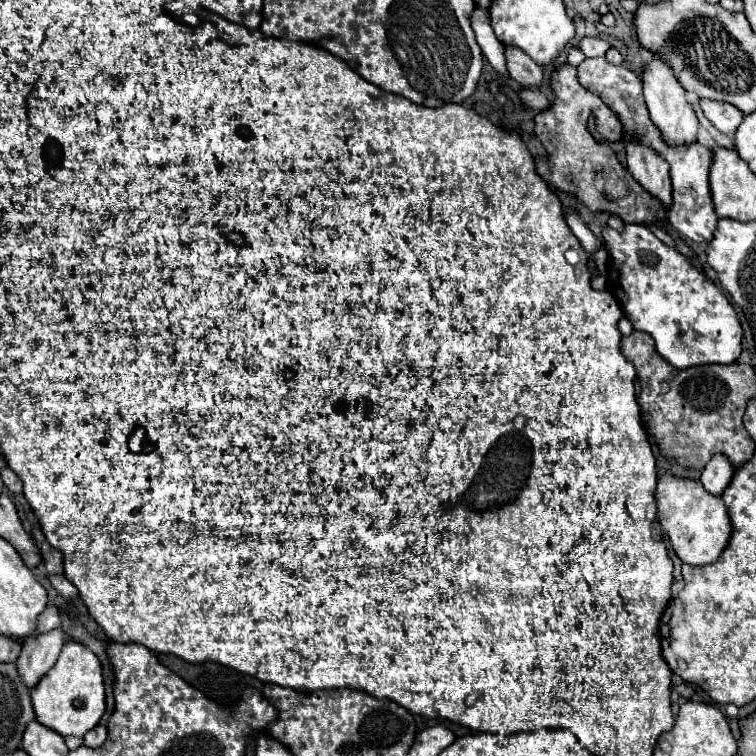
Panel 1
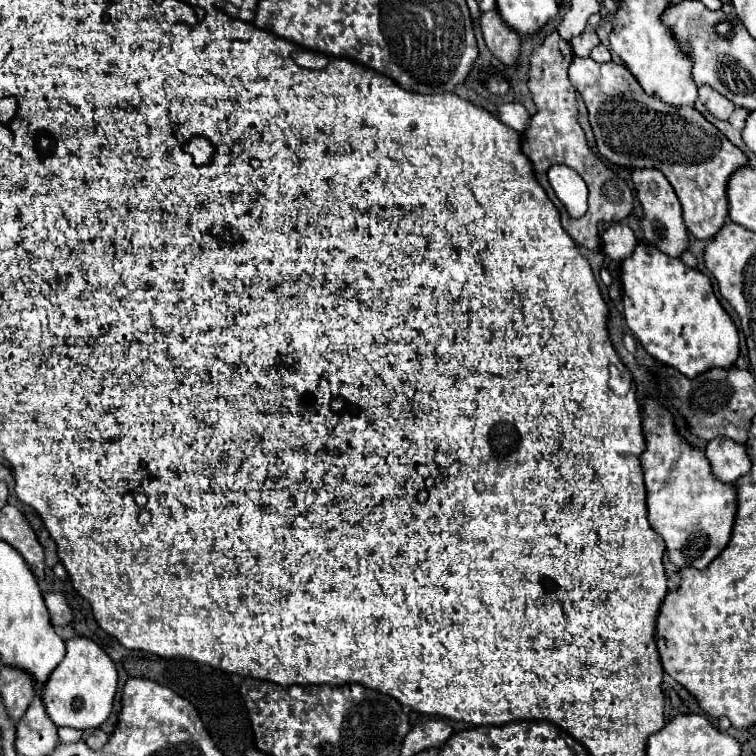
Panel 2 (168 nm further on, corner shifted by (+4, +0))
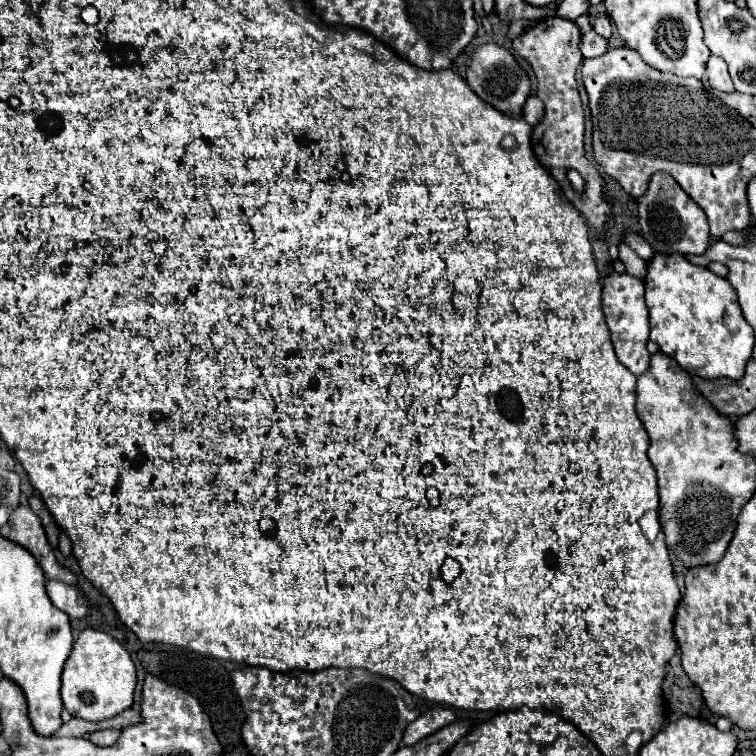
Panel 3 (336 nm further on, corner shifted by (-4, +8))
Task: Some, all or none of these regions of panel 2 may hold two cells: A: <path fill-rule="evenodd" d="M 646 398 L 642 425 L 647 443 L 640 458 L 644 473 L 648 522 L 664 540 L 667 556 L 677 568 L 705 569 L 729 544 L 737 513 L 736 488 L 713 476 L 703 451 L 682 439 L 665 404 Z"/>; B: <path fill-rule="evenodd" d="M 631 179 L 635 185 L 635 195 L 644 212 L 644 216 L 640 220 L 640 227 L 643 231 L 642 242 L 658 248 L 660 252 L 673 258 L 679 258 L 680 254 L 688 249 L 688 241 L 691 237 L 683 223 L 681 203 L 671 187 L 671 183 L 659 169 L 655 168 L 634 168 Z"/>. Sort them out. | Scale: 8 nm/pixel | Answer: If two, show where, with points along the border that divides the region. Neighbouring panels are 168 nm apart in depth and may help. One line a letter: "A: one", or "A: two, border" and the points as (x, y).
A: one
B: one

